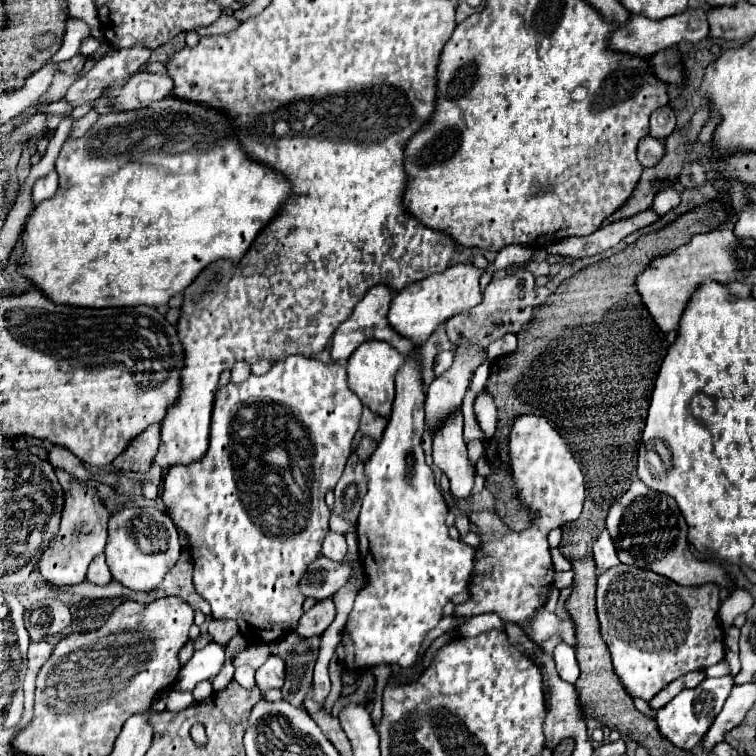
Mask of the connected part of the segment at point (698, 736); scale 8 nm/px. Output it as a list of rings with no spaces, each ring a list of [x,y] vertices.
[[[726,674],[722,678],[706,678],[700,686],[696,686],[692,690],[682,690],[674,700],[670,700],[662,710],[656,712],[656,726],[658,726],[660,734],[674,746],[692,750],[704,738],[710,724],[722,710],[722,704],[728,698],[732,686],[734,686],[734,678],[730,674]]]

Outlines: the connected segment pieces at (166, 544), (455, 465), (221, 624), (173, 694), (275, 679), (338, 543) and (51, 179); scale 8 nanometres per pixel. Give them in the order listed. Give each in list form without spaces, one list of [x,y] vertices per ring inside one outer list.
[[[126,506],[114,512],[108,520],[106,562],[112,578],[132,590],[154,590],[176,564],[180,556],[178,530],[174,522],[158,508]]]
[[[454,412],[450,424],[442,424],[432,434],[432,456],[434,464],[450,478],[450,492],[454,498],[470,498],[474,484],[474,470],[468,464],[466,444],[462,440],[462,412]]]
[[[210,620],[208,634],[216,644],[226,644],[234,634],[238,634],[238,624],[234,620]]]
[[[170,690],[166,710],[178,712],[178,710],[182,710],[182,708],[188,708],[192,702],[194,702],[194,698],[188,698],[188,694],[180,694],[180,692],[176,692],[176,690]]]
[[[270,656],[258,670],[256,670],[256,684],[262,692],[270,688],[282,688],[286,680],[286,664],[278,656]]]
[[[328,532],[328,536],[324,538],[324,544],[322,544],[322,556],[330,558],[330,560],[342,560],[346,556],[346,538],[344,538],[344,534]]]
[[[52,170],[50,174],[46,174],[44,178],[38,178],[34,188],[32,188],[32,198],[34,198],[34,204],[40,204],[42,200],[46,198],[52,198],[58,190],[58,174],[56,170]]]

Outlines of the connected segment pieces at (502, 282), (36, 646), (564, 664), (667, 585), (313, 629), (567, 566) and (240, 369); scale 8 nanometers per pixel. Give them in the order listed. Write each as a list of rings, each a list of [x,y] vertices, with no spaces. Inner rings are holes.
[[[516,270],[504,278],[492,278],[492,282],[484,290],[484,298],[478,306],[452,316],[446,322],[446,332],[454,346],[462,346],[468,342],[478,344],[480,348],[488,348],[500,336],[512,332],[516,334],[524,324],[532,320],[532,310],[536,304],[536,284],[534,276],[528,270]]]
[[[32,642],[30,650],[28,650],[28,670],[26,670],[26,678],[24,678],[24,716],[20,720],[20,728],[16,730],[16,734],[28,724],[28,720],[32,718],[32,704],[34,704],[34,682],[38,676],[38,670],[42,668],[42,664],[50,658],[52,654],[52,644],[48,642]]]
[[[560,642],[556,648],[554,648],[554,660],[556,660],[556,670],[560,674],[560,678],[564,682],[570,682],[574,684],[580,676],[580,670],[578,670],[578,660],[576,660],[576,652],[572,646]]]
[[[626,564],[606,570],[598,584],[602,584],[602,602],[598,598],[598,608],[602,606],[602,638],[612,654],[614,672],[628,694],[648,702],[672,680],[724,660],[724,630],[716,624],[720,608],[718,586],[684,588],[660,574]]]
[[[332,598],[320,600],[314,608],[310,608],[308,612],[302,614],[298,628],[294,630],[298,636],[302,638],[310,638],[310,636],[322,636],[324,630],[334,622],[336,616],[336,606]]]
[[[552,548],[550,553],[555,571],[558,572],[572,570],[572,562],[570,562],[568,558],[565,558],[558,548]]]
[[[236,362],[234,368],[232,368],[232,376],[230,376],[230,382],[234,384],[240,384],[242,380],[246,380],[250,376],[250,364],[246,362]]]

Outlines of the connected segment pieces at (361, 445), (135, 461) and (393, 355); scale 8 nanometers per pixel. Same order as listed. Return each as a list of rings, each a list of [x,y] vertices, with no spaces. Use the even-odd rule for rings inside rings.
[[[362,436],[362,440],[360,440],[360,442],[358,442],[358,446],[356,446],[356,454],[358,454],[362,460],[368,460],[368,458],[372,456],[372,452],[376,450],[376,446],[378,446],[378,442],[376,442],[376,440]]]
[[[158,424],[150,426],[140,438],[136,438],[130,444],[130,448],[124,454],[120,454],[112,462],[112,466],[116,470],[124,470],[124,472],[140,472],[140,474],[148,472],[148,468],[152,464],[152,458],[154,458],[156,450],[158,450],[158,440],[160,440],[158,430],[160,430]]]
[[[368,340],[362,342],[356,350],[354,356],[350,356],[350,360],[346,362],[346,372],[348,372],[348,384],[350,390],[362,400],[364,406],[368,406],[374,414],[388,418],[392,412],[392,402],[394,402],[394,376],[398,372],[398,368],[404,364],[404,356],[392,348],[386,342],[376,342],[376,340]]]

